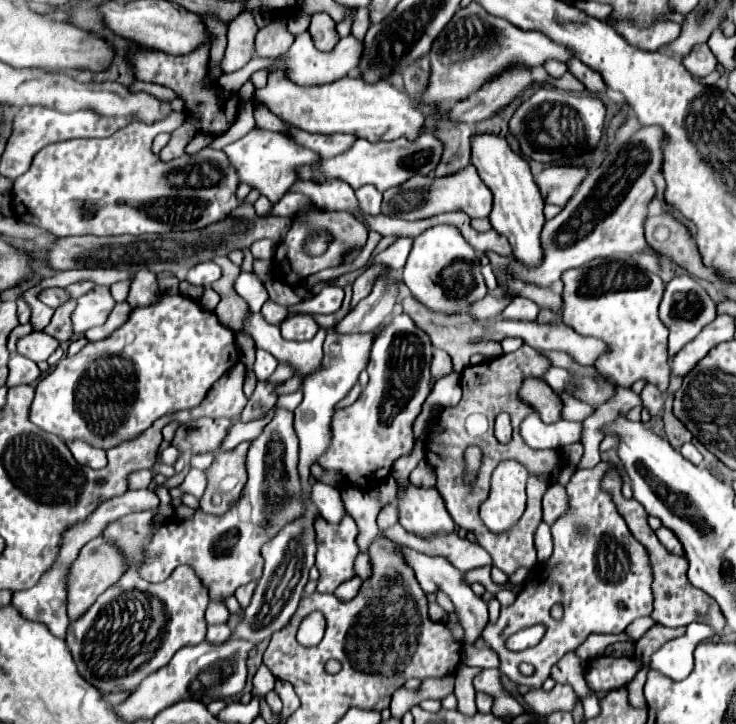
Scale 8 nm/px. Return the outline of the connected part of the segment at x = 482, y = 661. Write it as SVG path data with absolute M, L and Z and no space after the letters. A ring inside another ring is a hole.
M472 644L462 646L462 660L468 666L480 666L480 668L498 668L498 656L490 648L478 648Z

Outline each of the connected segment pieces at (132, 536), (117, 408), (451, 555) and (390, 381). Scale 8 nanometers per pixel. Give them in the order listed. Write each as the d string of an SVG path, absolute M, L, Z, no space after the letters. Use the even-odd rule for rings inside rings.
M134 512L128 516L122 516L114 522L108 524L108 528L104 530L104 536L108 540L118 540L118 544L122 544L122 552L126 552L126 556L134 556L134 560L130 562L130 566L138 566L140 558L142 558L142 548L150 542L152 534L150 532L150 516L152 512Z
M160 294L150 306L138 306L128 320L108 338L88 342L76 356L66 356L58 366L38 382L30 420L62 440L82 438L96 448L112 448L130 440L152 426L160 416L198 406L212 384L238 364L234 332L222 326L214 312L204 310L198 300L184 294Z
M396 524L382 530L380 534L392 542L406 544L418 552L426 552L432 556L438 554L446 558L452 566L456 566L460 572L468 572L472 568L492 564L490 554L480 544L474 544L468 538L460 538L454 532L450 536L436 536L434 540L418 540L418 536L410 536L402 526Z
M406 312L392 314L374 330L374 340L368 358L370 382L360 398L334 414L330 452L318 460L326 470L338 470L350 482L368 490L384 480L394 460L408 454L414 446L412 422L420 414L424 400L430 394L430 360L432 344Z

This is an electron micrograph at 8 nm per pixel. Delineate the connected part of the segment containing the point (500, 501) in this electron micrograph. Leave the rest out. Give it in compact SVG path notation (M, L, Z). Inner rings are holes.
M504 460L492 474L490 496L480 506L480 518L492 532L506 532L524 514L530 472L518 462Z

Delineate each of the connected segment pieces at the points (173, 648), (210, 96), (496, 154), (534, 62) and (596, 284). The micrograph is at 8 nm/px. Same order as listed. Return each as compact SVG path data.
M178 566L168 580L162 584L146 582L138 576L134 568L130 568L114 586L110 586L98 600L70 624L74 632L74 640L70 644L70 652L82 676L102 690L132 690L136 688L148 674L160 670L170 662L170 658L188 644L198 644L206 638L204 630L204 610L210 602L208 588L202 584L194 568Z
M208 42L200 44L194 52L182 54L182 56L166 54L160 50L136 50L136 52L128 54L128 62L132 66L136 80L168 86L178 94L178 98L184 102L188 118L194 122L196 132L204 132L208 136L218 138L224 132L228 132L234 126L234 122L238 120L238 112L240 112L238 92L228 92L222 86L218 86L216 82L214 84L206 82L208 62L210 62L210 44Z
M494 134L472 136L472 164L476 166L480 178L494 194L494 208L490 214L492 228L502 234L510 248L512 256L526 268L538 268L542 264L542 242L540 232L544 228L544 200L538 192L538 186L530 174L528 162L510 150L504 138Z
M470 2L466 8L460 8L454 14L452 22L446 26L446 34L442 32L442 36L438 36L438 42L434 42L434 48L430 50L430 88L426 90L426 96L422 96L422 104L418 106L424 106L428 102L466 98L470 92L478 90L486 80L490 80L490 76L496 76L510 64L524 64L534 68L544 64L548 58L566 62L570 56L572 52L558 48L558 44L554 44L542 32L520 30L508 20L488 14L478 2Z
M596 258L582 268L562 274L562 320L582 336L594 336L606 344L606 352L594 362L594 368L622 388L630 388L636 380L650 380L664 393L670 382L670 364L666 356L668 330L658 318L658 304L664 282L658 274L638 268L624 260Z

